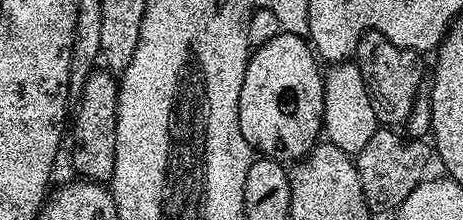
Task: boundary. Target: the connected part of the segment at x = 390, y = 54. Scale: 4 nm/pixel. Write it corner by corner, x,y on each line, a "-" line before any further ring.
376,30
364,33
360,37
355,56
368,93
372,96
377,122
386,127
398,127
405,124
421,92
419,89
422,81
424,79
425,82
426,79
425,58
413,49
397,47

